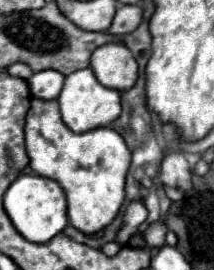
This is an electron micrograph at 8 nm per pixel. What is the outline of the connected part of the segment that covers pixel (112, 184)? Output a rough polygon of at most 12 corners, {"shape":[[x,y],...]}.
{"shape":[[31,99],[31,169],[55,179],[69,225],[119,213],[131,151],[111,127],[73,133],[59,103]]}

